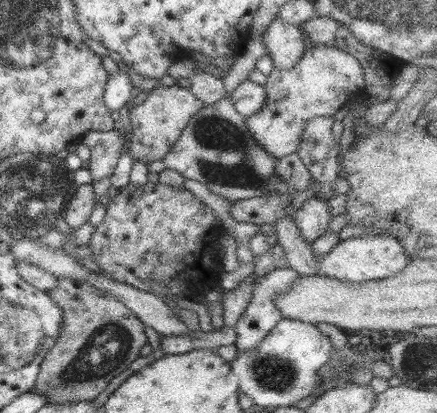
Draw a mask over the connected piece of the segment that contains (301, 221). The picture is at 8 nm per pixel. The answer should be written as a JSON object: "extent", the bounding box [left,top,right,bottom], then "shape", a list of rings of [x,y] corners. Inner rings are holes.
{"extent":[292,197,333,242],"shape":[[[310,197],[305,200],[292,216],[300,235],[308,242],[314,242],[320,235],[327,233],[327,227],[333,218],[326,201],[319,197]]]}

